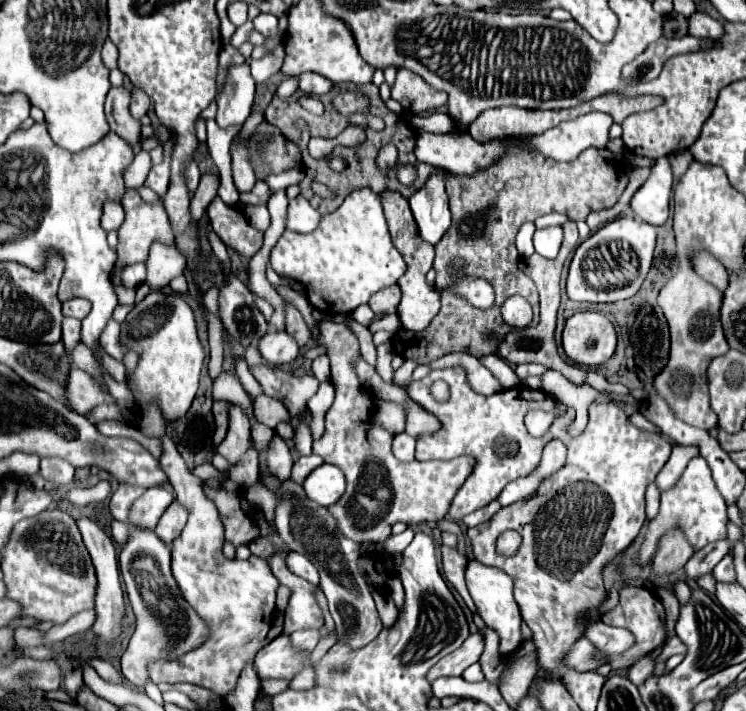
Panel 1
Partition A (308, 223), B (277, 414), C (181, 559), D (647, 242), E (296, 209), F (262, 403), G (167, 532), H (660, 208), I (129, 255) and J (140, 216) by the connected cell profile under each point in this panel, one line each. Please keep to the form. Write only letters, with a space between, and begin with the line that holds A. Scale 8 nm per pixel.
A E
B F
C
D
G
H
I J

